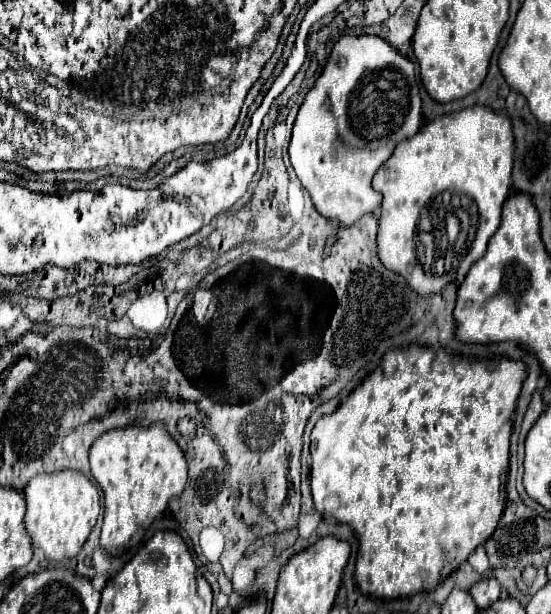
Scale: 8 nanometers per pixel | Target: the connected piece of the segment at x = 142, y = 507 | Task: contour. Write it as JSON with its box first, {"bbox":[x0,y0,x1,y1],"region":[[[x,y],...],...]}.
{"bbox":[90,423,188,555],"region":[[[152,423],[150,427],[124,427],[124,429],[110,429],[100,435],[90,447],[90,467],[92,475],[104,491],[104,525],[100,543],[110,555],[122,555],[126,549],[140,543],[150,523],[166,509],[170,497],[182,493],[186,479],[188,479],[188,463],[178,447],[178,443],[170,437],[164,423]]]}

